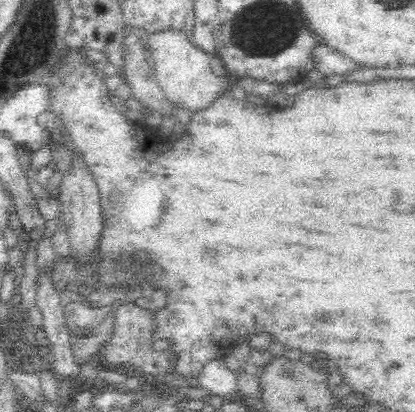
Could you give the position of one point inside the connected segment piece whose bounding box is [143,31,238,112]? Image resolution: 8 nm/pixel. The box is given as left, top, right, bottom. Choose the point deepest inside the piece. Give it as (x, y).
(183, 72)

